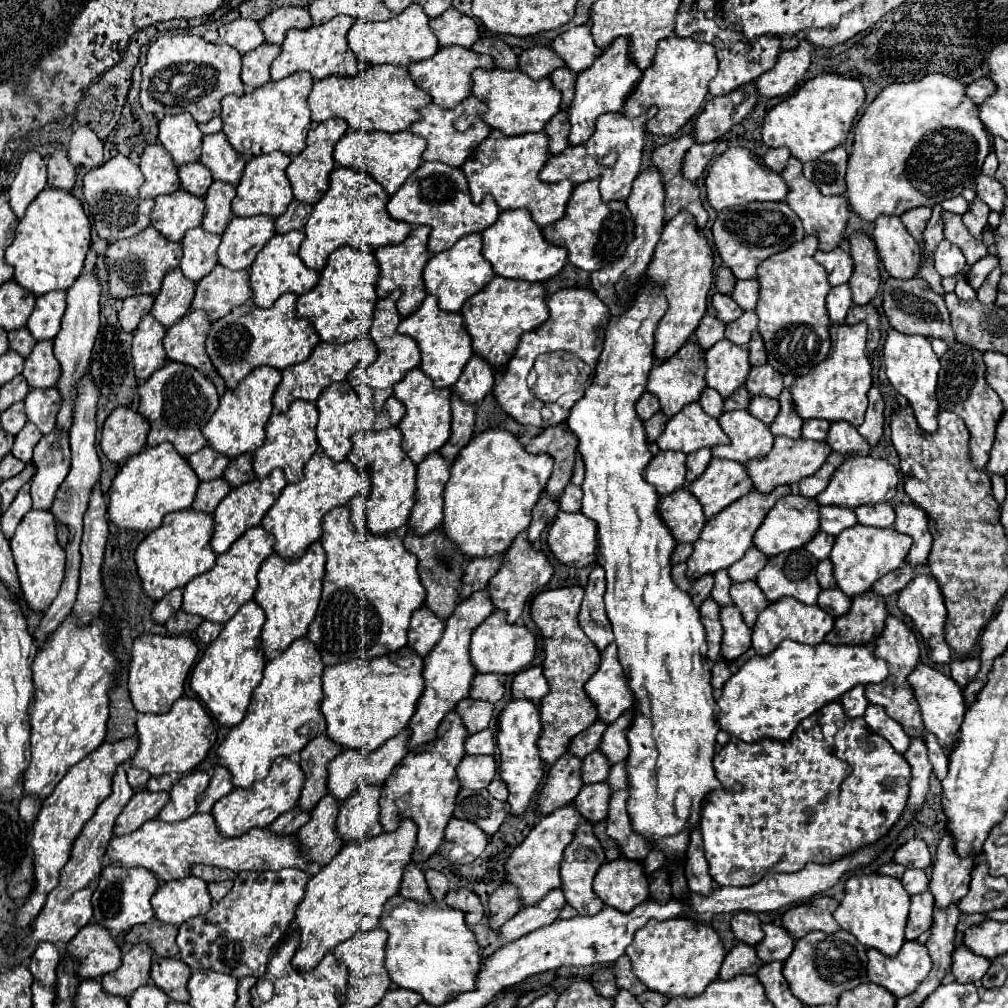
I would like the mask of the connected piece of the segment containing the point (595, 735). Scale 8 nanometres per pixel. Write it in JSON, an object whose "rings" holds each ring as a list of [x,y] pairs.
{"rings":[[[596,721],[592,727],[588,727],[586,731],[582,731],[582,733],[578,733],[574,739],[576,739],[576,745],[574,745],[574,741],[570,741],[570,745],[568,745],[568,753],[574,753],[576,757],[586,757],[588,753],[592,753],[592,751],[596,751],[598,749],[598,745],[600,745],[600,737],[602,737],[602,733],[606,731],[606,723],[602,723],[602,721]]]}

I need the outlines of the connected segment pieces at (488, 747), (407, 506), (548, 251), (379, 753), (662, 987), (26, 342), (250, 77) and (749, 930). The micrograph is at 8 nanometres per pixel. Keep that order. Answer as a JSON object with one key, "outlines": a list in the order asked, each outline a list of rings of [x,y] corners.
{"outlines":[[[[484,729],[466,739],[468,755],[494,755],[494,749],[496,749],[496,743],[494,743],[494,733],[490,729]]],[[[390,427],[386,431],[366,431],[352,436],[352,450],[347,460],[364,471],[372,481],[370,497],[364,501],[366,527],[374,535],[382,535],[388,531],[396,531],[408,523],[410,509],[414,507],[414,491],[416,491],[416,465],[402,453],[402,433],[398,427]]],[[[526,209],[500,213],[498,221],[482,233],[482,255],[490,261],[496,275],[530,283],[554,277],[566,263],[566,249],[550,245],[542,237],[542,231],[534,225],[530,213],[526,213]]],[[[404,729],[398,737],[386,741],[386,745],[382,745],[380,749],[376,749],[374,753],[362,755],[356,753],[356,749],[344,749],[338,753],[338,757],[334,757],[334,761],[328,763],[328,793],[338,801],[346,801],[346,797],[350,797],[356,789],[360,787],[368,787],[368,785],[384,785],[386,777],[392,773],[392,769],[406,757],[408,747],[406,741],[410,737],[410,729]]],[[[674,917],[666,921],[650,919],[642,929],[638,929],[626,955],[632,961],[634,975],[650,991],[666,997],[696,997],[718,977],[726,951],[712,927],[704,927],[686,917]]],[[[16,329],[14,333],[8,335],[8,339],[10,339],[10,349],[16,351],[16,353],[20,353],[22,357],[28,357],[28,355],[32,353],[32,347],[36,345],[34,337],[30,337],[28,333],[30,333],[28,329]]],[[[262,43],[242,57],[242,81],[248,87],[262,87],[270,81],[270,63],[278,57],[280,47]]],[[[736,913],[732,917],[732,931],[734,931],[734,937],[750,947],[758,945],[764,937],[762,933],[762,925],[760,925],[760,919],[754,915],[754,913]]]]}

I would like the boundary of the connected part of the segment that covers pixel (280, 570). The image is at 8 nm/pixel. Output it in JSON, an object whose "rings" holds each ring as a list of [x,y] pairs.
{"rings":[[[318,541],[310,545],[310,549],[298,561],[282,561],[282,557],[270,555],[262,563],[260,573],[258,573],[258,589],[254,593],[254,601],[266,613],[266,623],[260,635],[266,661],[286,651],[292,641],[306,637],[308,627],[314,621],[314,615],[320,603],[324,565],[326,565],[326,553],[322,553],[322,547],[318,545]]]}

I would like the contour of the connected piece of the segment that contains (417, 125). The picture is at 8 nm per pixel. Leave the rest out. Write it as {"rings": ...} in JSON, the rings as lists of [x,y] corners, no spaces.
{"rings":[[[472,95],[466,97],[454,109],[442,109],[434,103],[422,107],[420,119],[410,125],[410,131],[414,135],[420,135],[426,139],[426,151],[422,153],[422,159],[424,161],[440,161],[440,163],[446,163],[450,167],[462,167],[464,161],[470,157],[470,153],[474,153],[474,149],[490,133],[490,127],[480,119],[484,111],[486,111],[486,105],[482,105],[482,101],[474,99]]]}

